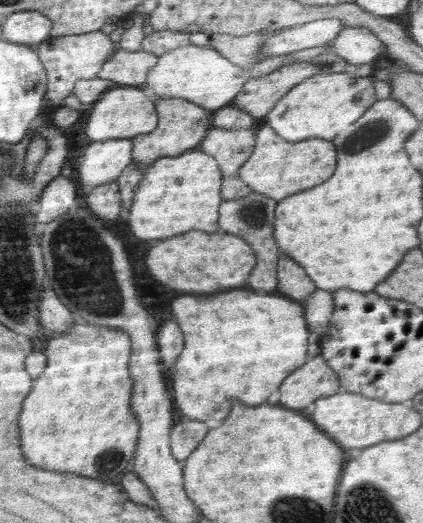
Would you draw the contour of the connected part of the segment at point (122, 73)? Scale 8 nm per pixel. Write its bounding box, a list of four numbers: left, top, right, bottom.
[100,49,158,87]

